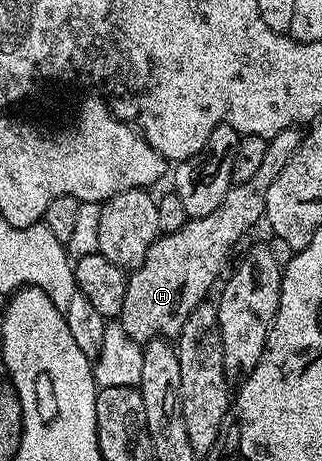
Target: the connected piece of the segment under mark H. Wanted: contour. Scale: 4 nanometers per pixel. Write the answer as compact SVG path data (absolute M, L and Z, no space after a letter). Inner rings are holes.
M298 126L285 129L267 140L265 157L258 166L257 173L243 184L233 185L225 193L221 205L205 217L188 219L181 229L168 235L160 234L153 241L145 261L130 272L125 289L125 305L121 309L118 322L129 333L129 337L140 345L153 339L174 340L181 333L189 313L198 303L204 302L219 274L224 274L223 266L231 255L231 250L239 243L239 238L264 218L267 206L265 197L269 185L277 181L277 173L293 161L293 153L303 144L304 132Z

